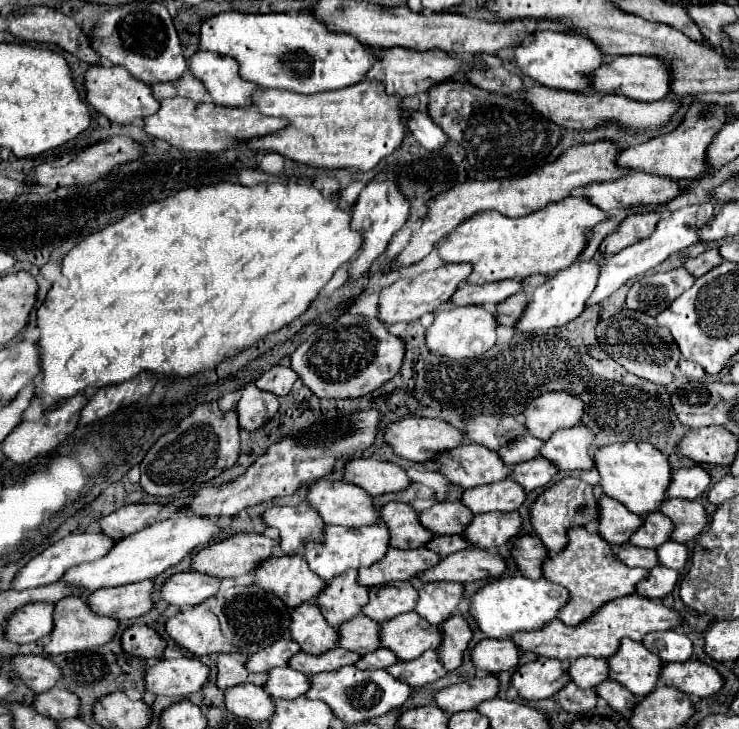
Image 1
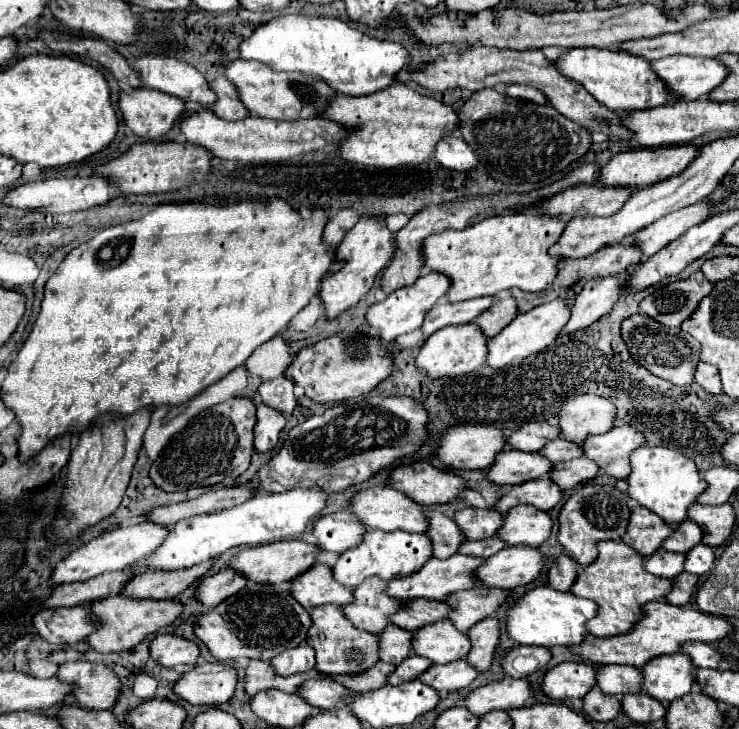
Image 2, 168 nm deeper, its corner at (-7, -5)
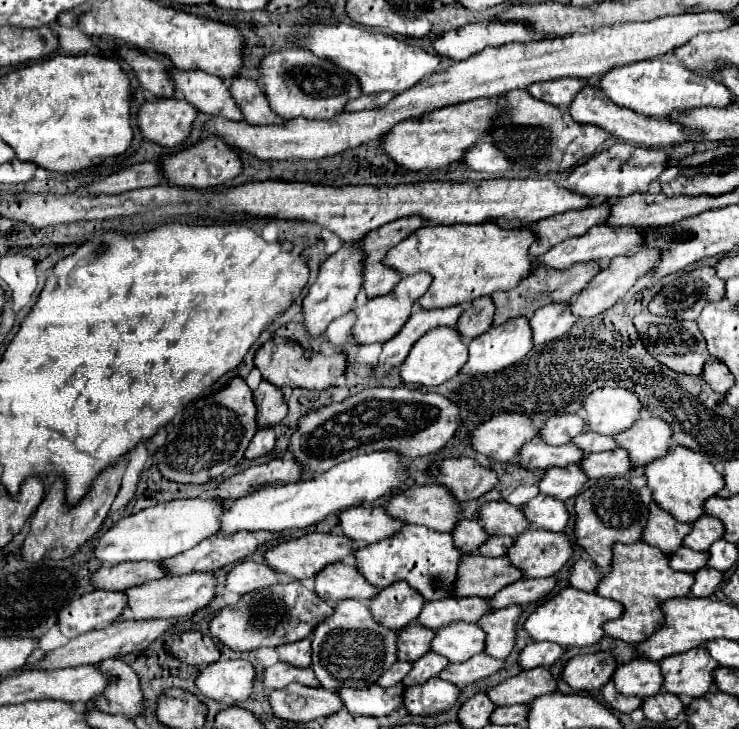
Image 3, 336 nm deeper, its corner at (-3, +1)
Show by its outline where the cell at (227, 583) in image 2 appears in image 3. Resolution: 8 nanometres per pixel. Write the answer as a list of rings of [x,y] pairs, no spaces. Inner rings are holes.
[[[242,560],[226,574],[224,588],[236,594],[246,594],[264,586],[272,586],[276,582],[278,576],[274,570],[270,570],[270,566],[252,560]]]

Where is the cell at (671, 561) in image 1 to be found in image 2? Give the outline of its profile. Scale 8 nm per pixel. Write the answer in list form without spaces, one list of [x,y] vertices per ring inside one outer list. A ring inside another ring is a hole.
[[[700,544],[700,546],[696,546],[694,550],[690,550],[686,554],[686,572],[704,576],[704,574],[710,572],[710,568],[714,566],[714,562],[716,562],[714,548],[706,546],[706,544]]]

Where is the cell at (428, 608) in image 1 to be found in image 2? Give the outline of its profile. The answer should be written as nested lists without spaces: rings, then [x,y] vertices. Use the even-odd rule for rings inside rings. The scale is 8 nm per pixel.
[[[488,586],[456,592],[446,600],[454,608],[448,620],[452,620],[460,632],[468,632],[476,622],[488,616],[494,616],[496,610],[508,600],[508,596],[510,596],[510,590],[488,588]]]

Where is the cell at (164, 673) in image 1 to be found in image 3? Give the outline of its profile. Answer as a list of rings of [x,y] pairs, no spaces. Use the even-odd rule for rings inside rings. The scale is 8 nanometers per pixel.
[[[218,660],[198,672],[196,688],[206,698],[234,704],[252,694],[252,680],[254,668],[248,660]]]

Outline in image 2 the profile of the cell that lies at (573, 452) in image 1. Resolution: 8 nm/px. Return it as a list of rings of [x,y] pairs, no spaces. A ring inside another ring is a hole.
[[[614,426],[612,430],[590,436],[584,446],[584,456],[598,462],[600,472],[612,478],[628,478],[630,472],[630,454],[646,444],[646,436],[628,426]]]

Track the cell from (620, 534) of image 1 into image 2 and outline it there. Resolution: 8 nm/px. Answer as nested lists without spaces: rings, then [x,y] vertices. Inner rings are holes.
[[[636,506],[632,510],[628,532],[622,538],[622,542],[642,552],[644,556],[650,556],[652,552],[658,552],[662,548],[662,542],[668,536],[672,536],[672,532],[674,528],[668,526],[664,520],[660,520],[660,516],[656,516],[654,512],[648,512],[648,508]]]

